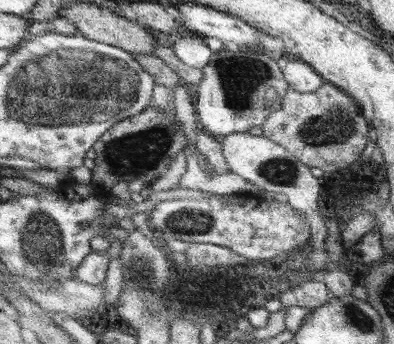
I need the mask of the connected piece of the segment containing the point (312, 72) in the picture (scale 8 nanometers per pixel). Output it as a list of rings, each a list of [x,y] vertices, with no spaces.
[[[286,54],[277,55],[278,65],[282,68],[290,88],[311,94],[317,92],[326,80],[309,64],[301,59],[285,58]]]

